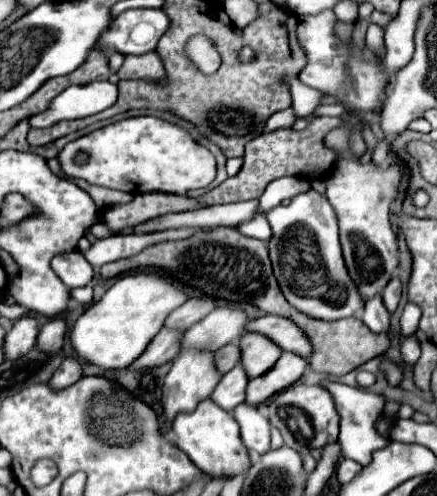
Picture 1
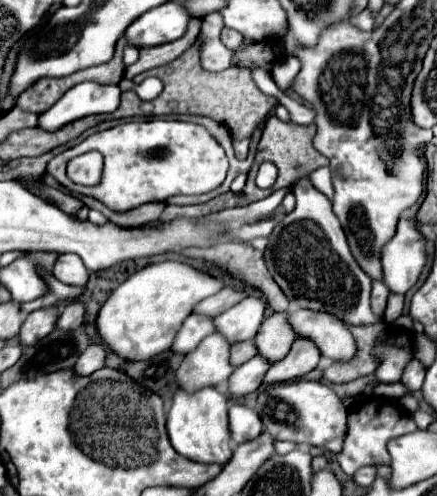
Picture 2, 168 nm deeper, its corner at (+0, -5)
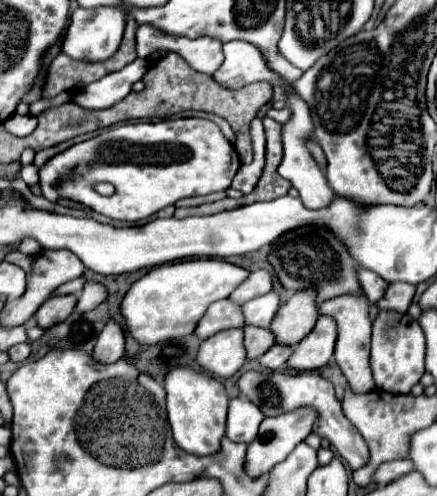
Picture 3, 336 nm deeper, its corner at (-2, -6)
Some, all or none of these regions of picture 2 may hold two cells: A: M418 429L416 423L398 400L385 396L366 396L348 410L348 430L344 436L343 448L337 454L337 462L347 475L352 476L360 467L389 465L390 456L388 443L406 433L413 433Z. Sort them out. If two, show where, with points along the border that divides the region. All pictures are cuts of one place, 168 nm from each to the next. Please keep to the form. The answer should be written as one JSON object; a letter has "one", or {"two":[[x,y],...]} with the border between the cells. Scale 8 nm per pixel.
{"A":"one"}

